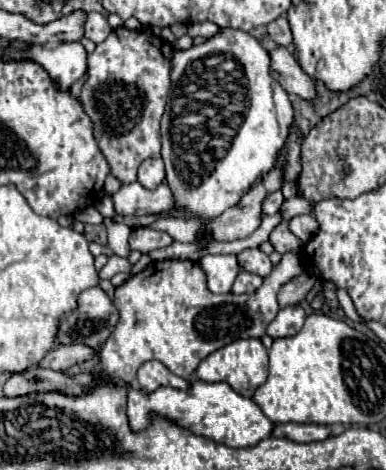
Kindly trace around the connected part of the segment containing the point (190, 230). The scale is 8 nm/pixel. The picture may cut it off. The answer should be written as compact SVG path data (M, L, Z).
M186 217L182 219L160 219L156 223L152 223L154 229L166 231L168 235L172 235L174 241L182 241L182 243L190 243L196 241L196 229L200 229L200 221L188 221Z

